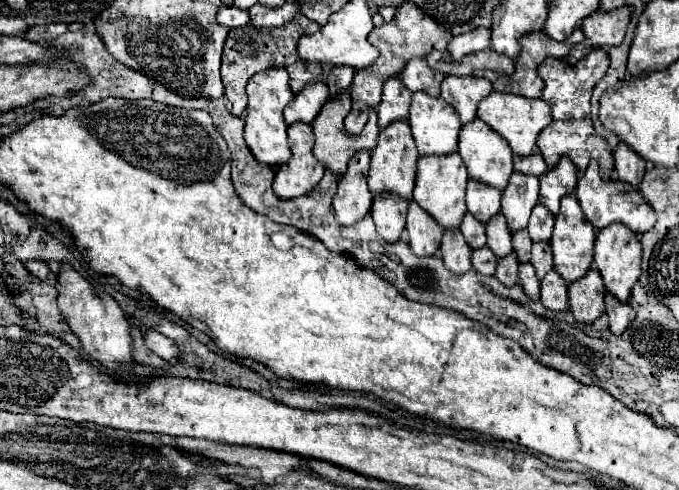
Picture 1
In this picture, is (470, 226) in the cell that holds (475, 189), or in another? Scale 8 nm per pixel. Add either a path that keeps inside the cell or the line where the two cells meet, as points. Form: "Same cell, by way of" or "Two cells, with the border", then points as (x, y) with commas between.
Two cells, with the border (467, 211), (470, 211), (480, 222), (485, 223)

